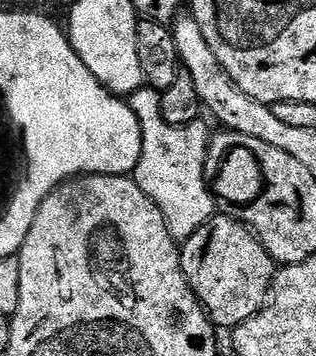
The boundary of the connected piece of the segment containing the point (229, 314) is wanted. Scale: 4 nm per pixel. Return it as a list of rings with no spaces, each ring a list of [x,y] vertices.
[[[221,213],[203,224],[181,247],[181,268],[209,318],[218,328],[232,329],[255,317],[269,302],[275,278],[272,256],[238,219]]]

